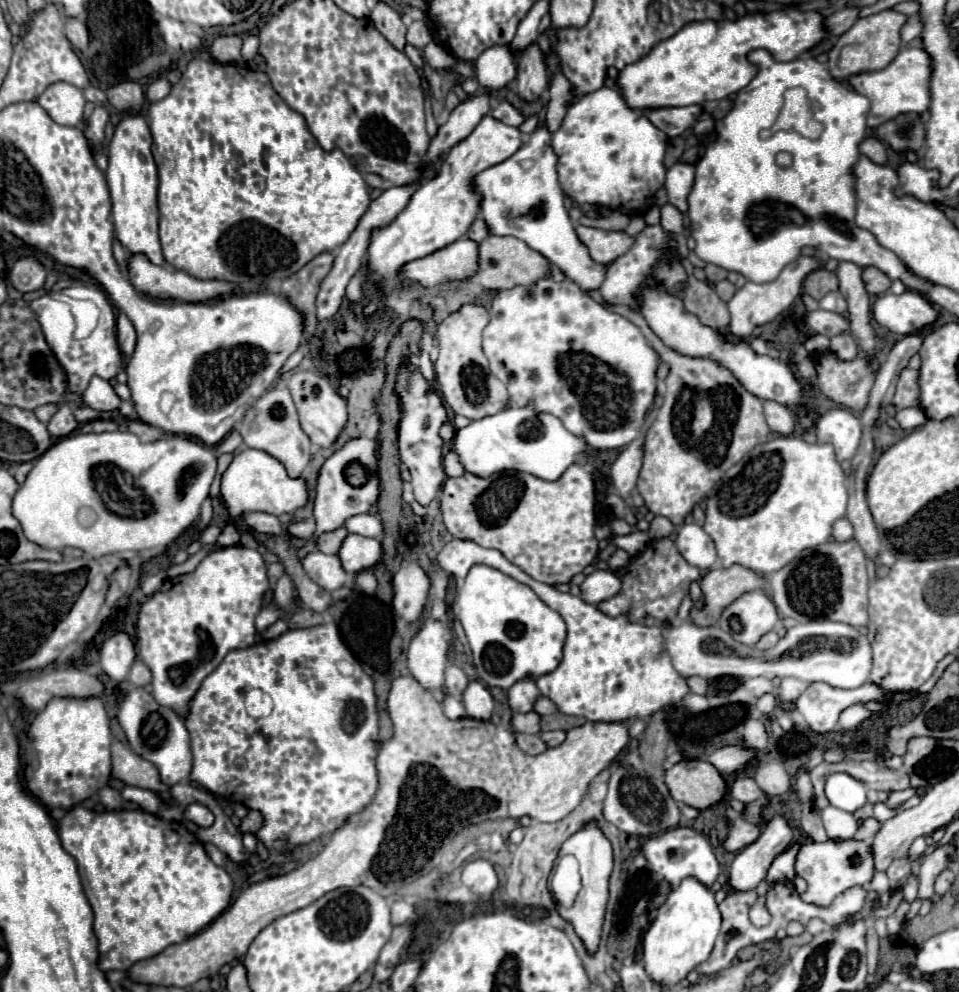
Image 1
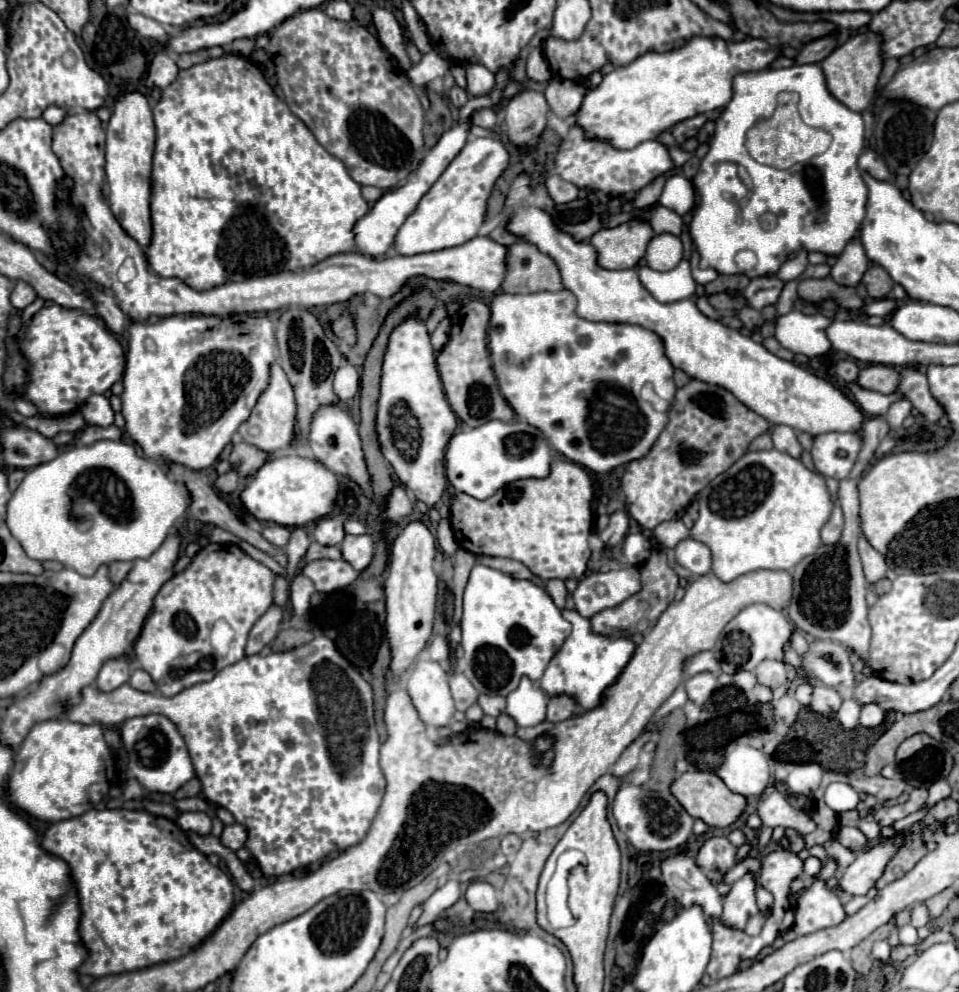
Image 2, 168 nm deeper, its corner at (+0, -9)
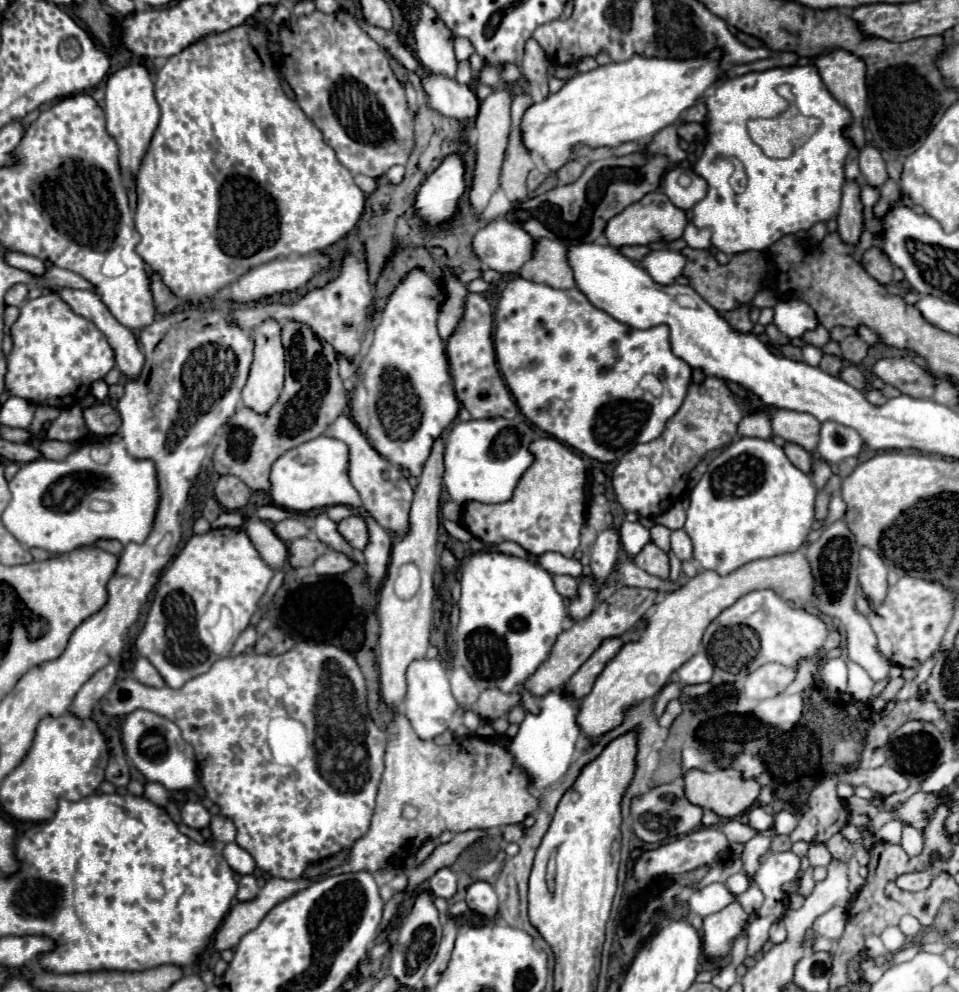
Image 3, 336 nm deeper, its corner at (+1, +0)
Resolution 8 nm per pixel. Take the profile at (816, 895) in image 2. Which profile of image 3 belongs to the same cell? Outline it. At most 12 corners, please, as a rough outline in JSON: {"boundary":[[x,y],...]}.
{"boundary":[[832,908],[814,920],[814,930],[826,942],[812,948],[830,952],[830,940],[842,936],[846,908]]}

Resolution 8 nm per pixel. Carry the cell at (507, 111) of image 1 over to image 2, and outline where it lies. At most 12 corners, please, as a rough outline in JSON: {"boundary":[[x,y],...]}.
{"boundary":[[491,109],[473,113],[473,123],[491,129],[495,113]]}

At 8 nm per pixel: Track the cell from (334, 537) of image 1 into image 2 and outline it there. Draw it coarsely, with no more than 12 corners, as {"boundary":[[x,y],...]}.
{"boundary":[[313,541],[305,561],[341,559],[337,547],[325,547]]}

